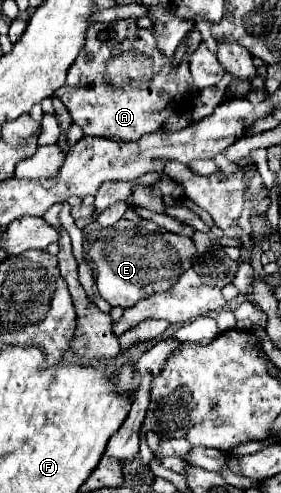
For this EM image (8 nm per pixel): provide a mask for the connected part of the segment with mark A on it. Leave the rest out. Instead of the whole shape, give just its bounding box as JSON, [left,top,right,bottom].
[57,19,201,141]

